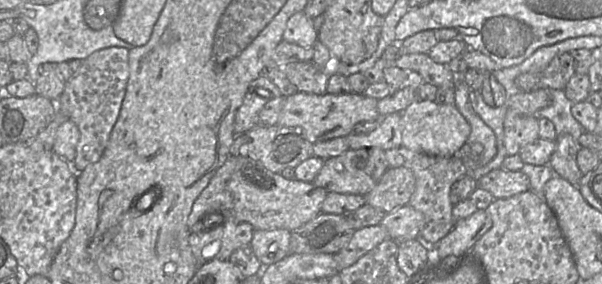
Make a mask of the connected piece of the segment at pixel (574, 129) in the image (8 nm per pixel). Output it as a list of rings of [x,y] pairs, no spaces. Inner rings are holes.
[[[551,89],[552,103],[535,112],[536,118],[548,118],[555,126],[557,135],[568,133],[577,140],[583,133],[584,128],[573,117],[571,107],[574,104],[570,101],[562,89]]]

